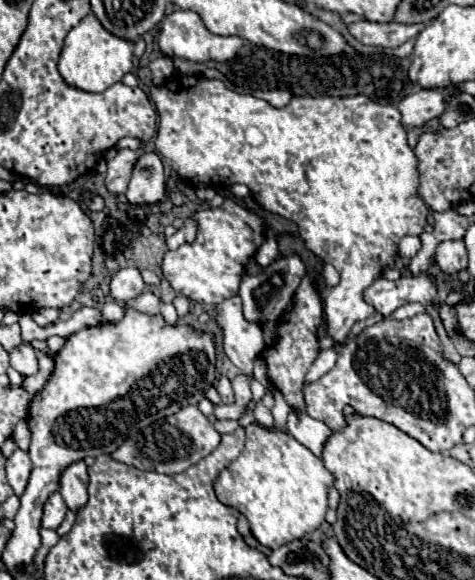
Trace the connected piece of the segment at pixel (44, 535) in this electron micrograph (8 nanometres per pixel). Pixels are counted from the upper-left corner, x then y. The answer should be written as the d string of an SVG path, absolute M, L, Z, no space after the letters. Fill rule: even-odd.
M41 528L41 530L39 530L39 534L41 534L41 546L43 546L45 550L51 550L51 548L59 542L59 536L57 536L57 532L55 532L55 530Z

